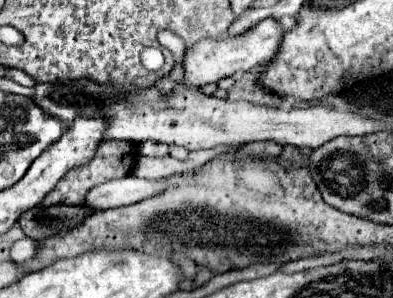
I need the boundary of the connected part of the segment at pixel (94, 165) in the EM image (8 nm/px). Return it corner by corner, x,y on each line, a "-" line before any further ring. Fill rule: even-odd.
101,142
95,156
79,166
79,168
71,168
61,180
59,184
43,198
43,206
53,206
53,204
83,204
87,192
97,186
97,184
103,184
103,182
109,182
109,180
115,180
115,178
125,178
129,176
131,172
131,156
135,160
135,154
137,154
137,146
135,144
127,144
127,142

